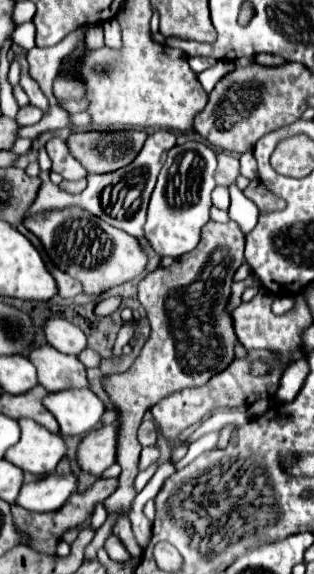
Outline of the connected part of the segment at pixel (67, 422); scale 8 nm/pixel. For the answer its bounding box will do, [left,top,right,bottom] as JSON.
[44,390,106,436]

